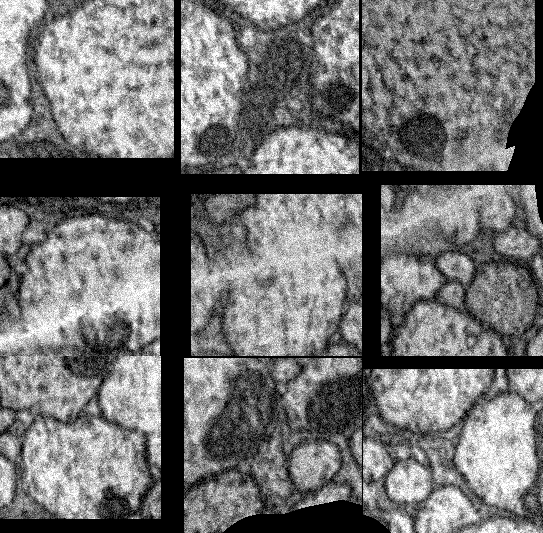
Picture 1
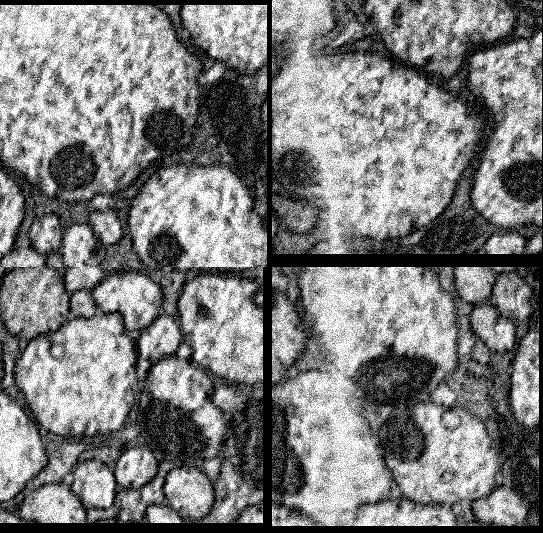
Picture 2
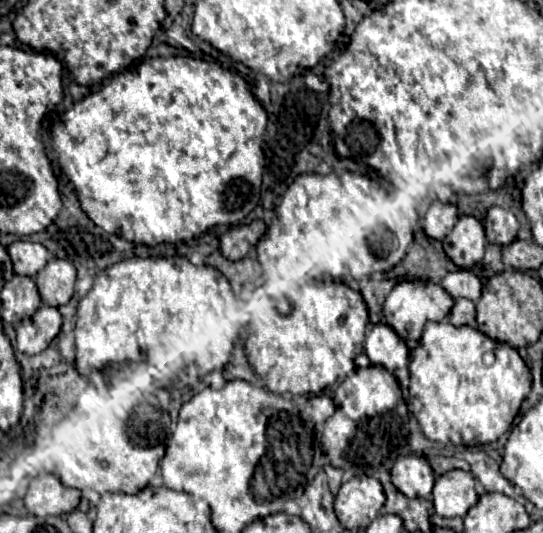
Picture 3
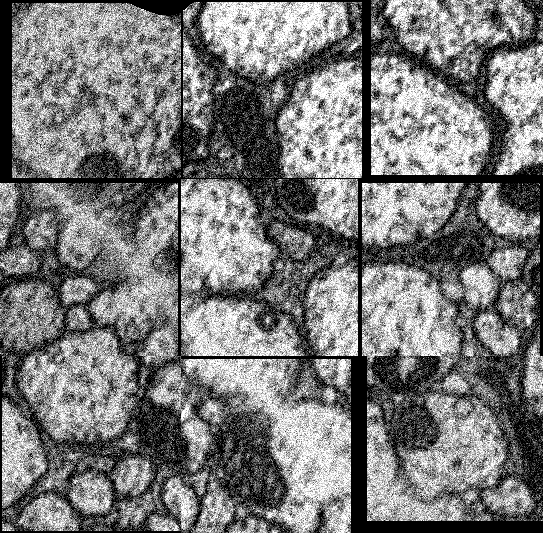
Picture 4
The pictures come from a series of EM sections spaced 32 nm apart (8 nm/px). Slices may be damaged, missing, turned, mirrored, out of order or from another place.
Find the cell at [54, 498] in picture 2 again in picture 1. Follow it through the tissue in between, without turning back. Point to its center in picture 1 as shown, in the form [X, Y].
[448, 511]

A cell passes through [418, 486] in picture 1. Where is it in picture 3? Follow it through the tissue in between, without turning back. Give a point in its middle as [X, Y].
[454, 494]

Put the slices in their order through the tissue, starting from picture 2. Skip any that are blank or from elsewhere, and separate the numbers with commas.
2, 3, 4, 1

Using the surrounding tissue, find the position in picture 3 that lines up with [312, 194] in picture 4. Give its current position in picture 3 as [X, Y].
[223, 194]

